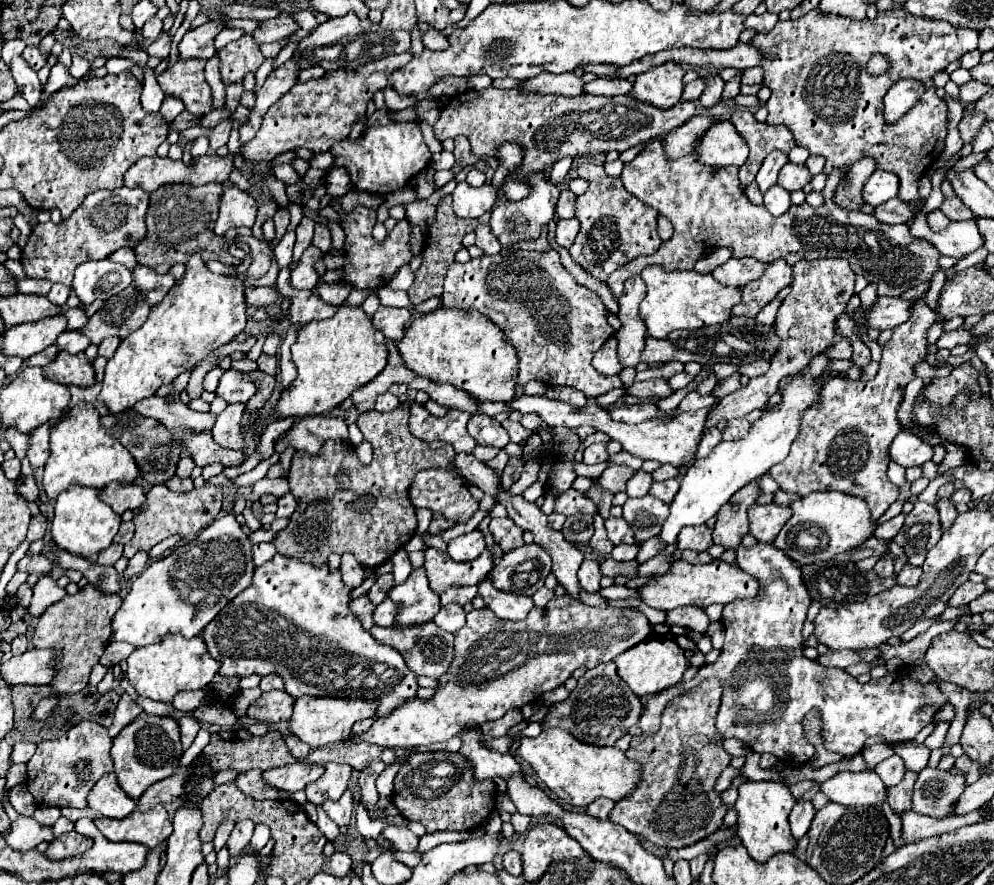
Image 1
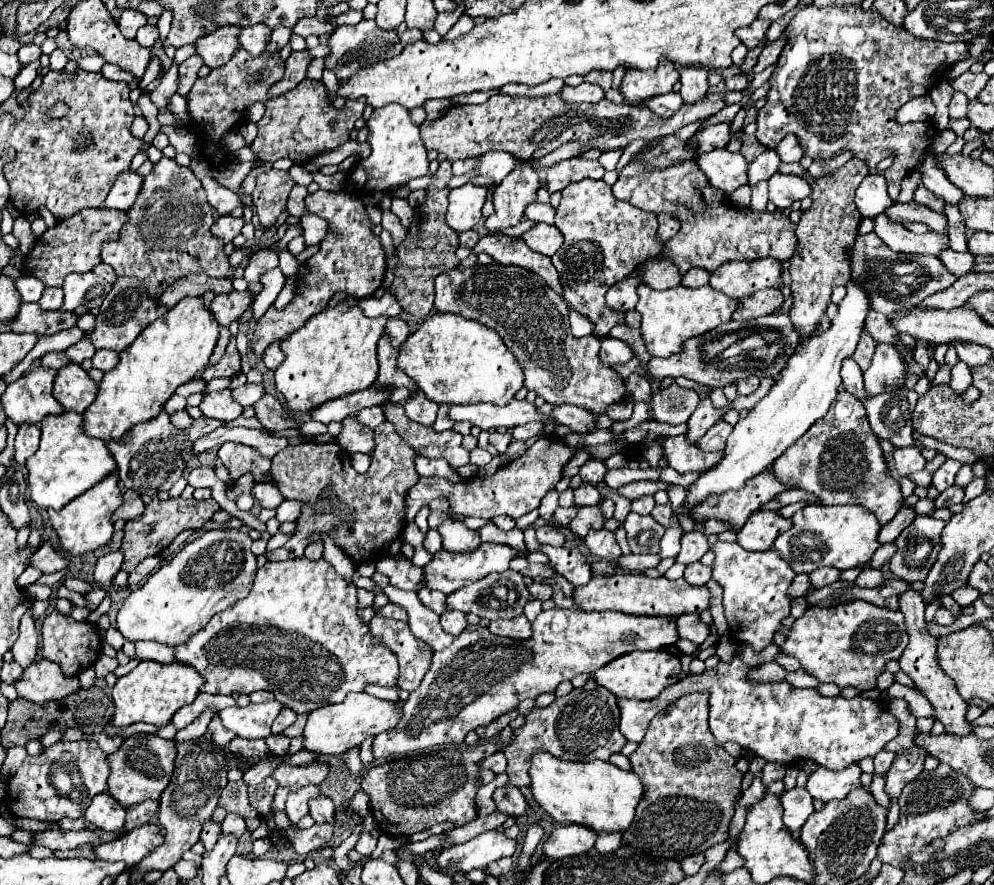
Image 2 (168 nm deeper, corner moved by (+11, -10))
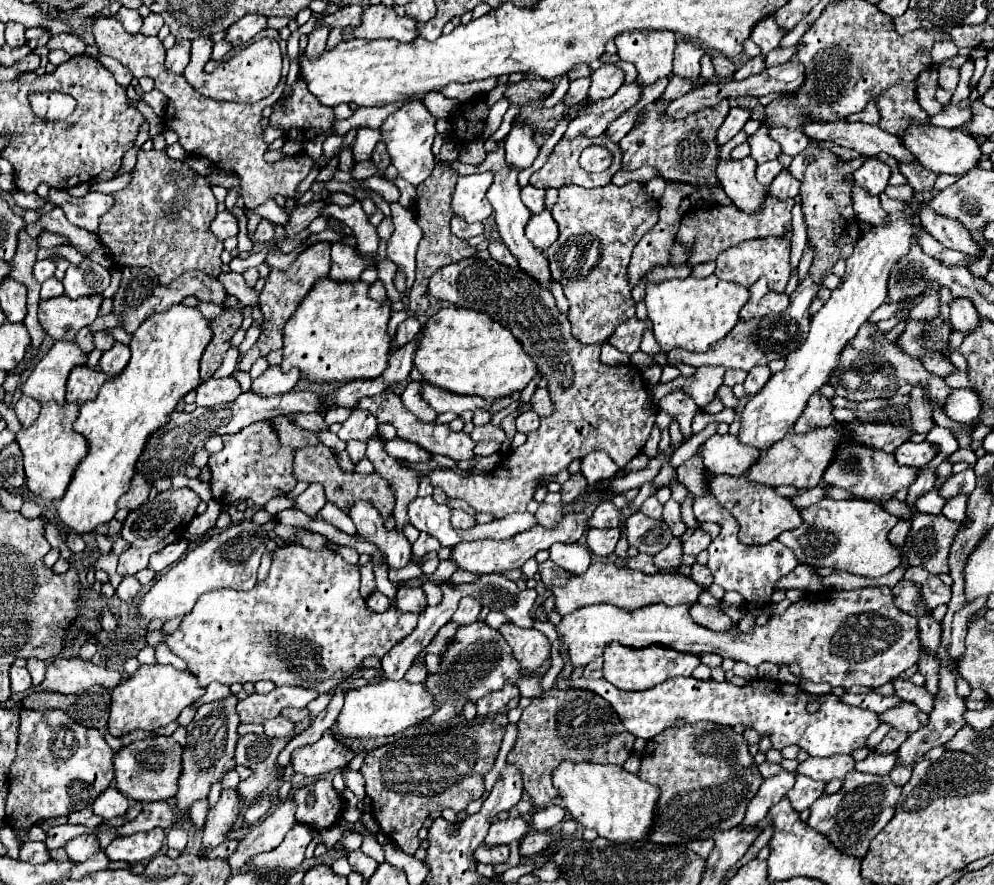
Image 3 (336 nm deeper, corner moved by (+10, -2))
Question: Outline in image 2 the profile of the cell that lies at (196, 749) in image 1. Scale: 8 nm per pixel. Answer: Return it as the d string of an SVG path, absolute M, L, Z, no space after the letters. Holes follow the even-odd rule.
M214 716L209 723L207 732L211 732L211 738L219 747L223 748L229 744L237 735L227 730L221 723L219 716Z

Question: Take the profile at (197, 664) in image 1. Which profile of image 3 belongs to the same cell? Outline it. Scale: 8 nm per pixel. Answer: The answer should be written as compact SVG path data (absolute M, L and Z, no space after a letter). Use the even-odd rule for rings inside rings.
M142 664L130 678L122 680L120 686L112 690L112 706L108 730L112 736L122 736L134 728L152 730L158 726L166 726L178 718L178 714L190 706L196 698L204 694L204 688L198 686L196 676L188 670L176 670L174 666L162 664Z

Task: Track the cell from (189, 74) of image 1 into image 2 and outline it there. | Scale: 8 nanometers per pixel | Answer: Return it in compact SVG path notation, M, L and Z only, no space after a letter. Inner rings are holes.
M191 56L187 58L181 66L179 66L179 94L185 96L185 90L191 90L193 82L197 80L197 72L203 64L203 58L201 56Z

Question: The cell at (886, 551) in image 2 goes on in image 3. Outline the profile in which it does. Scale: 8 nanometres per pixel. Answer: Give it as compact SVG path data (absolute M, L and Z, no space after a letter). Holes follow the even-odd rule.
M898 522L894 528L892 528L892 532L888 534L888 540L896 546L896 548L900 548L902 544L904 544L904 540L906 540L906 536L908 536L908 530L910 530L910 522Z

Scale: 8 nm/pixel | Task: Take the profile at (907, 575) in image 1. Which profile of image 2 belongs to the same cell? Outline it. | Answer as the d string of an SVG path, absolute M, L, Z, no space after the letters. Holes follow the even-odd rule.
M907 590L905 594L899 596L901 602L901 612L905 616L905 626L907 626L907 634L909 634L909 644L899 660L901 670L913 678L913 682L917 684L917 688L927 696L927 700L933 706L933 714L935 720L939 720L947 732L963 736L973 732L969 722L965 720L965 712L967 712L967 702L959 696L955 684L951 682L951 678L941 670L939 660L937 660L937 638L933 638L927 630L927 622L925 622L925 602L921 598L919 592L915 590Z

